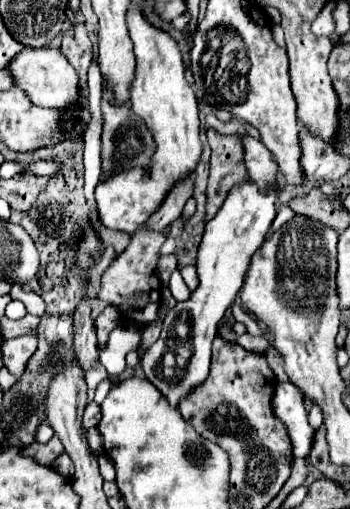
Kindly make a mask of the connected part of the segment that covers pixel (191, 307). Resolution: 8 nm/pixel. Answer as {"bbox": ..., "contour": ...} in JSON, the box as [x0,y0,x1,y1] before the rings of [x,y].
{"bbox":[140,180,276,406],"contour":[[[252,180],[232,188],[224,200],[218,214],[206,222],[206,230],[198,248],[198,288],[188,300],[178,302],[164,318],[160,338],[148,348],[140,360],[146,378],[168,398],[172,406],[186,396],[194,386],[204,382],[210,370],[210,346],[216,338],[218,322],[224,312],[232,306],[240,286],[244,284],[244,274],[248,270],[250,256],[262,246],[268,228],[276,216],[276,194],[260,194]]]}

